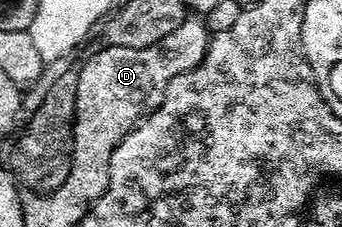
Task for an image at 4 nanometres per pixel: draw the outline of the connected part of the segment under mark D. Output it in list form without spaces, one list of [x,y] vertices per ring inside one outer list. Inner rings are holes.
[[[188,16],[182,29],[154,50],[106,50],[94,62],[83,61],[77,67],[76,112],[74,113],[74,147],[68,180],[53,194],[57,198],[76,198],[76,186],[96,186],[102,178],[110,178],[112,152],[130,131],[151,114],[164,100],[168,84],[176,76],[195,70],[202,63],[211,35],[198,16]]]

